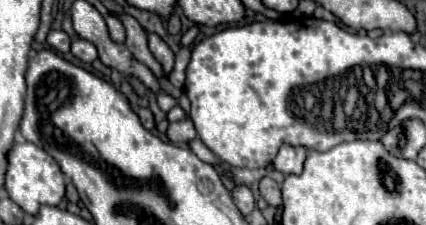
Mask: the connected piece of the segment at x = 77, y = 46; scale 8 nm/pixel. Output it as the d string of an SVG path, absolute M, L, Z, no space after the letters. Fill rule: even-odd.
M78 39L72 43L72 55L84 63L92 63L98 53L96 53L96 47L90 43L90 41L84 41L84 39Z

